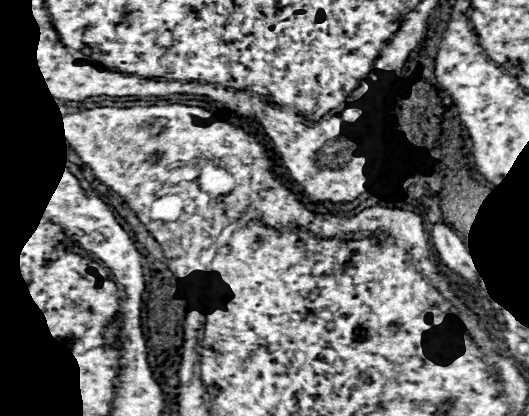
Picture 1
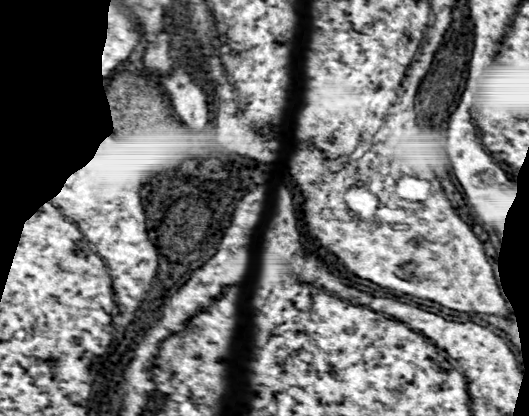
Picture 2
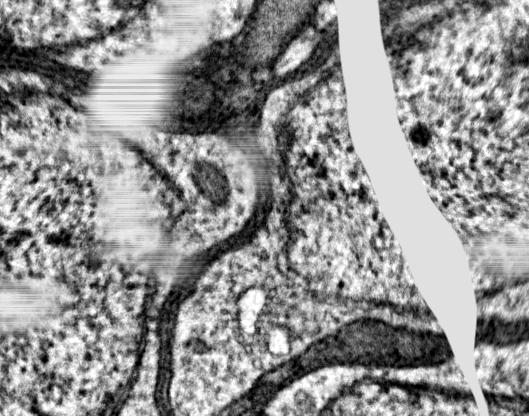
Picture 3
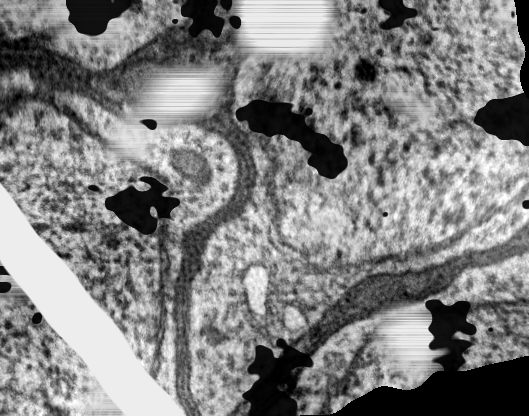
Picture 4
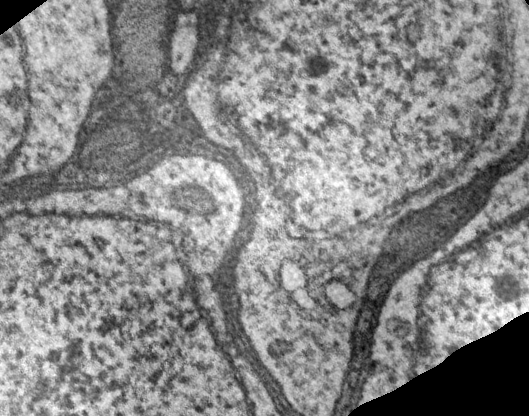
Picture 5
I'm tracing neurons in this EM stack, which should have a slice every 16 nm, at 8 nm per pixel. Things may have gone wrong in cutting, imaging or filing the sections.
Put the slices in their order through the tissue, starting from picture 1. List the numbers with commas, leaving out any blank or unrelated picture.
1, 2, 5, 3, 4

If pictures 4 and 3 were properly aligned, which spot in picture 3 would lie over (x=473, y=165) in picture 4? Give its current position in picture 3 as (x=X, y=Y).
(x=507, y=231)

